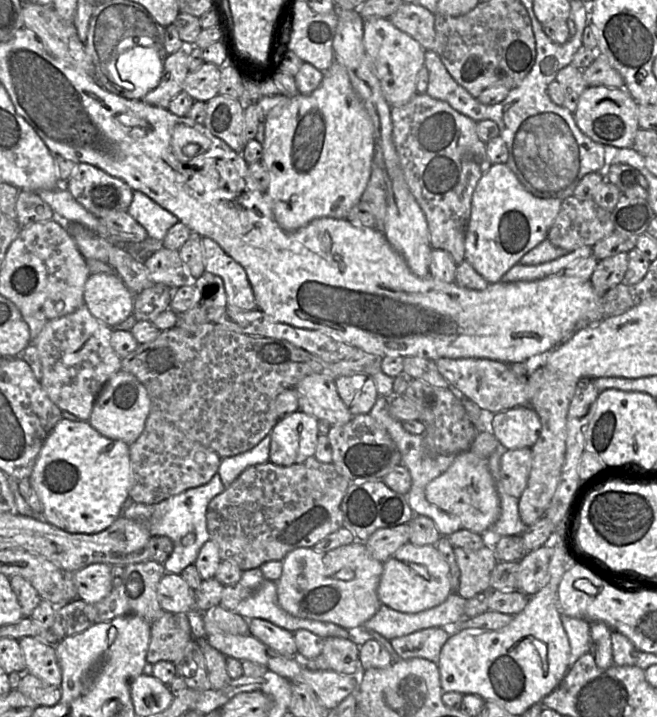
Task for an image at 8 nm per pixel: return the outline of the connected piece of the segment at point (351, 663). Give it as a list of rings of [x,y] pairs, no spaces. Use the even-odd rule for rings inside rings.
[[[326,637],[320,655],[327,661],[329,669],[339,674],[358,677],[362,672],[355,638]]]

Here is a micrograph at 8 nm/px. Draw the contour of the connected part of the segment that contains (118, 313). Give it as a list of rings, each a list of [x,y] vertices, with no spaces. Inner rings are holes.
[[[91,273],[83,298],[95,318],[115,327],[132,315],[134,295],[118,275]]]

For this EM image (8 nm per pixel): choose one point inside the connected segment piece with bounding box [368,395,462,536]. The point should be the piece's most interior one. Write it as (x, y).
(423, 468)

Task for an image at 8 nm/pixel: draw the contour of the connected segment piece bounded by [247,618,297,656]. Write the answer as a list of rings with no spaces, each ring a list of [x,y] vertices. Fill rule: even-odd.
[[[255,618],[247,620],[250,635],[282,655],[297,655],[297,646],[293,632],[263,619]]]

